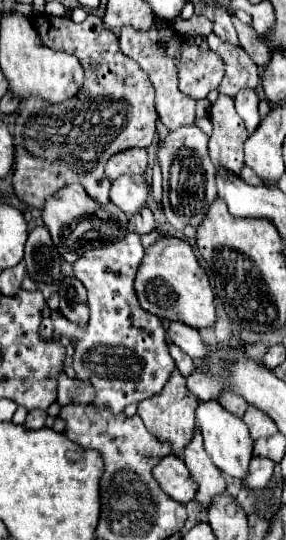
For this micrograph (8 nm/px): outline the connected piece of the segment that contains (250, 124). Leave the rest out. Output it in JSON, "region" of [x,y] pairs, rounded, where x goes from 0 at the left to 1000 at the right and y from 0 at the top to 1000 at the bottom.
{"region":[[[871,161],[836,169],[836,176],[822,176],[822,202],[850,217],[871,246],[885,246],[892,235],[906,235],[906,224],[913,224],[906,209],[899,209],[899,194],[906,194],[899,172],[878,169]]]}

